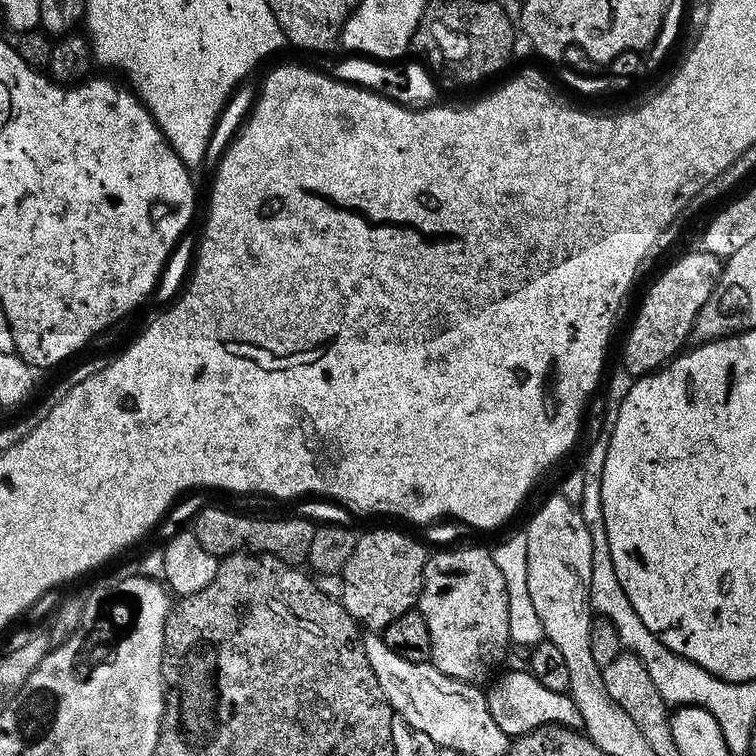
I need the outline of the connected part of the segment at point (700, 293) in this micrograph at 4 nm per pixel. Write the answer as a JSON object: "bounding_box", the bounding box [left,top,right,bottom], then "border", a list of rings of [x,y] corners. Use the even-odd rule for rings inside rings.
{"bounding_box":[624,250,722,378],"border":[[[703,250],[688,252],[685,256],[678,257],[649,286],[648,293],[645,294],[644,301],[641,302],[640,309],[637,310],[636,317],[632,320],[632,329],[629,330],[628,337],[624,340],[624,368],[629,372],[629,377],[639,378],[648,375],[649,372],[656,371],[658,368],[663,368],[673,356],[677,355],[689,343],[694,318],[698,318],[698,310],[702,310],[706,298],[710,298],[710,294],[720,277],[721,267],[722,260],[719,256]]]}

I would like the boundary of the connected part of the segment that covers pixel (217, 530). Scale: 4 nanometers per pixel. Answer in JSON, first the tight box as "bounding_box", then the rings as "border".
{"bounding_box":[190,508,317,565],"border":[[[204,508],[196,516],[196,521],[190,524],[190,531],[198,538],[199,544],[217,558],[231,556],[233,552],[269,552],[279,560],[288,564],[303,565],[310,554],[310,542],[314,542],[317,525],[308,520],[299,520],[292,516],[289,520],[259,520],[256,516],[243,516],[240,512],[231,512],[228,508]]]}

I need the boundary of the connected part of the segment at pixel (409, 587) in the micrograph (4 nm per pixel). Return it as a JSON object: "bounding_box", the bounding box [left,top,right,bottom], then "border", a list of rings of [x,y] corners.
{"bounding_box":[339,528,430,630],"border":[[[372,528],[369,532],[361,531],[356,538],[354,554],[350,554],[350,562],[346,562],[342,573],[343,593],[339,601],[356,621],[357,625],[368,627],[368,630],[383,630],[394,622],[394,618],[402,618],[402,614],[413,611],[420,603],[420,591],[424,589],[424,567],[430,555],[420,540],[399,532],[396,528]]]}

